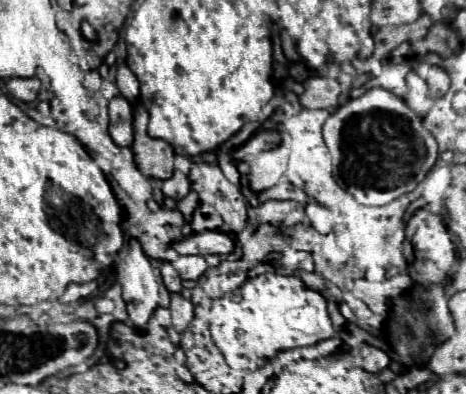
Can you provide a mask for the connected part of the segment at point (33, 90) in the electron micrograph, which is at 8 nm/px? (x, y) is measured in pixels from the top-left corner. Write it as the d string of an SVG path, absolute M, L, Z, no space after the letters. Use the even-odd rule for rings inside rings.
M11 77L7 79L5 83L9 95L13 95L15 99L21 99L21 101L35 101L37 95L39 95L39 79L35 77L29 77L29 79L21 79L21 77Z

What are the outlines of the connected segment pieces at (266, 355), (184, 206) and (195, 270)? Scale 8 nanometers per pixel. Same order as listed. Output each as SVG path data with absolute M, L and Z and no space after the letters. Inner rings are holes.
M267 271L247 279L235 291L211 305L211 337L233 369L257 369L273 355L293 347L315 345L335 337L333 323L321 293L309 289L297 275Z
M195 193L187 195L185 199L181 199L181 201L177 203L177 207L179 207L179 211L181 211L185 217L189 217L189 215L195 211L195 207L197 207L197 195L195 195Z
M181 255L177 261L173 261L173 267L181 275L181 279L193 279L193 281L197 281L209 269L209 265L201 255L191 255L191 257Z

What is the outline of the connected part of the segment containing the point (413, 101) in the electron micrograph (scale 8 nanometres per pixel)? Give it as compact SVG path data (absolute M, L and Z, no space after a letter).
M409 71L407 77L405 77L405 83L407 83L407 95L405 95L405 103L409 107L413 107L413 111L417 113L427 113L433 99L429 97L429 89L427 89L427 83L415 73L415 71Z

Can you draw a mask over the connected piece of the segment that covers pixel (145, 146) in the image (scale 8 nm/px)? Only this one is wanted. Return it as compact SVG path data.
M137 131L131 149L135 155L135 165L143 175L153 179L169 179L173 175L175 153L169 143Z

